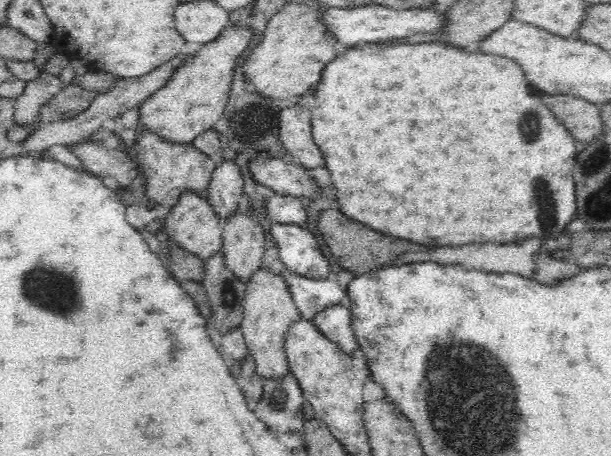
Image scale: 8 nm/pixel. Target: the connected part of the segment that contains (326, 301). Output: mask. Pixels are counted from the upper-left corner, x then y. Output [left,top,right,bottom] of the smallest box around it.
[281,270,346,321]

